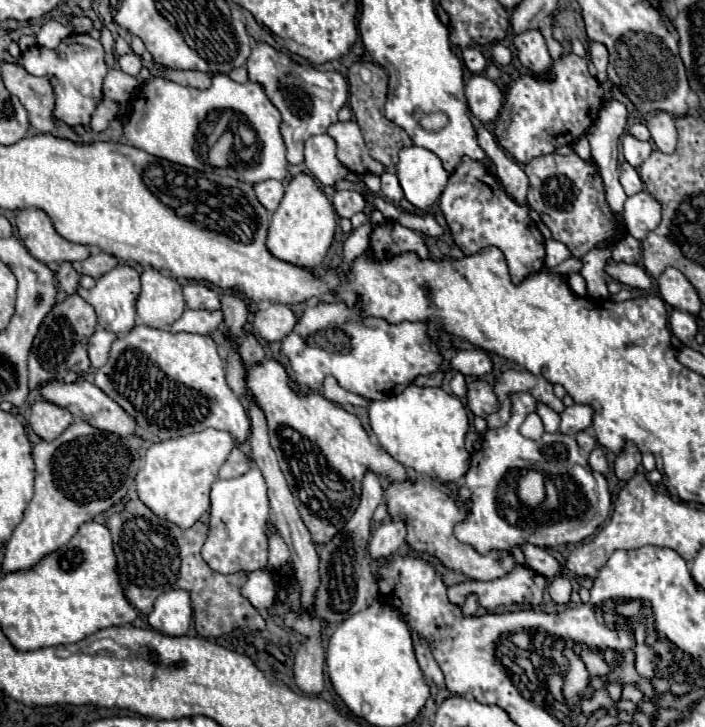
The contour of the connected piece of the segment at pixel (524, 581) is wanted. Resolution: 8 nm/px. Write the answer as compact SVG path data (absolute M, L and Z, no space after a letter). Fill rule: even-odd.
M517 565L511 575L495 579L491 583L485 581L463 581L449 587L449 599L453 603L463 605L469 593L479 595L479 603L485 609L495 609L497 605L521 605L521 607L537 607L541 605L545 589L545 577L535 573L525 565Z

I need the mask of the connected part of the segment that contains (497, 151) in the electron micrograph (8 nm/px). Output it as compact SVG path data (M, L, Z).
M473 115L469 119L471 119L473 127L475 127L477 141L479 141L481 149L487 153L487 157L493 161L493 165L497 169L497 177L499 177L501 185L505 187L505 191L517 203L525 203L525 195L527 195L527 189L529 189L529 179L527 179L525 171L515 161L505 157L503 149L497 145L497 141L493 137L493 133L489 133L479 119L475 119Z

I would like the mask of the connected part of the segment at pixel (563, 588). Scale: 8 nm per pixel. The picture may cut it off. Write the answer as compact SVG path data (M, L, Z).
M563 575L555 577L555 579L549 583L547 591L549 591L551 599L553 599L555 603L559 603L559 605L567 605L569 599L571 599L571 583L569 583L569 579L563 577Z

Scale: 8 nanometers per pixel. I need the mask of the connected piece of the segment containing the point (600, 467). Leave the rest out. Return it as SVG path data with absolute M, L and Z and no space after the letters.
M595 447L591 453L589 453L589 467L593 469L593 471L599 471L599 473L607 473L607 459L605 459L605 453L603 453L603 449L601 447Z

